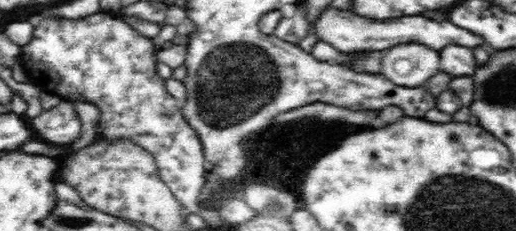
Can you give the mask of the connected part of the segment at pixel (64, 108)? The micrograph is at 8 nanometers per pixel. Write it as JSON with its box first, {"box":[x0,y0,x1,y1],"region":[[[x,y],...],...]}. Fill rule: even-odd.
{"box":[27,100,82,146],"region":[[[69,100],[43,110],[38,116],[27,120],[35,138],[53,146],[70,145],[82,133],[82,122]]]}

